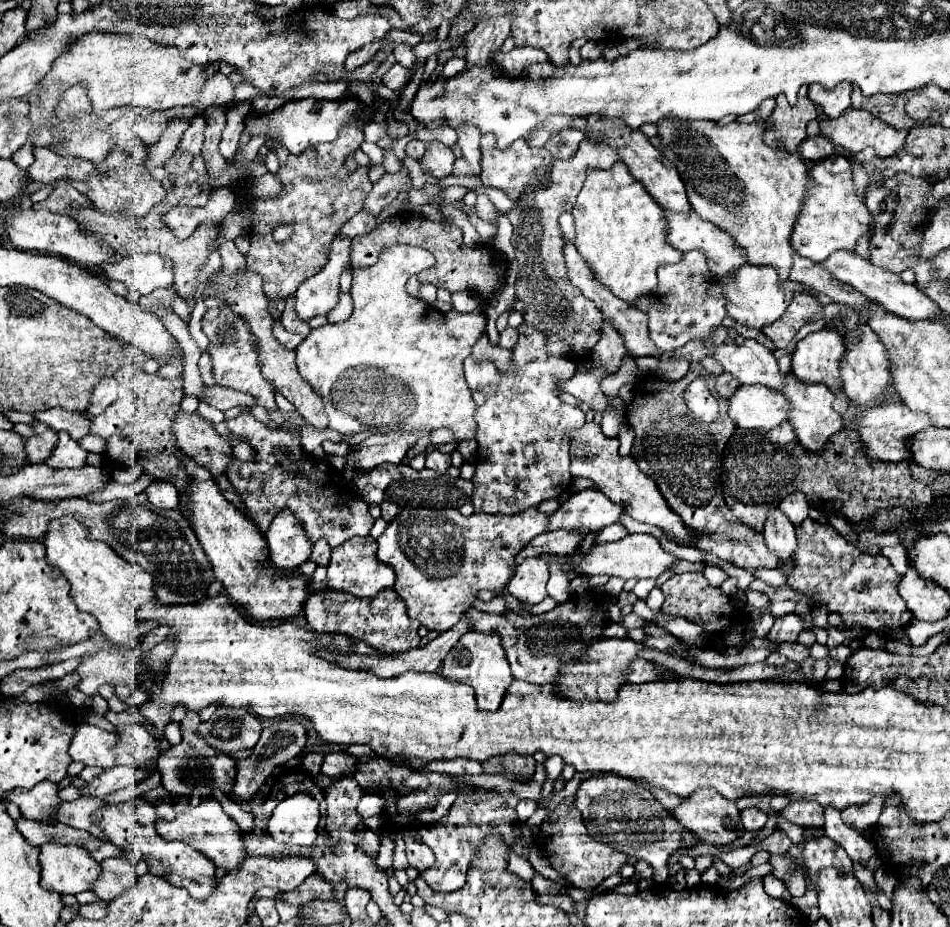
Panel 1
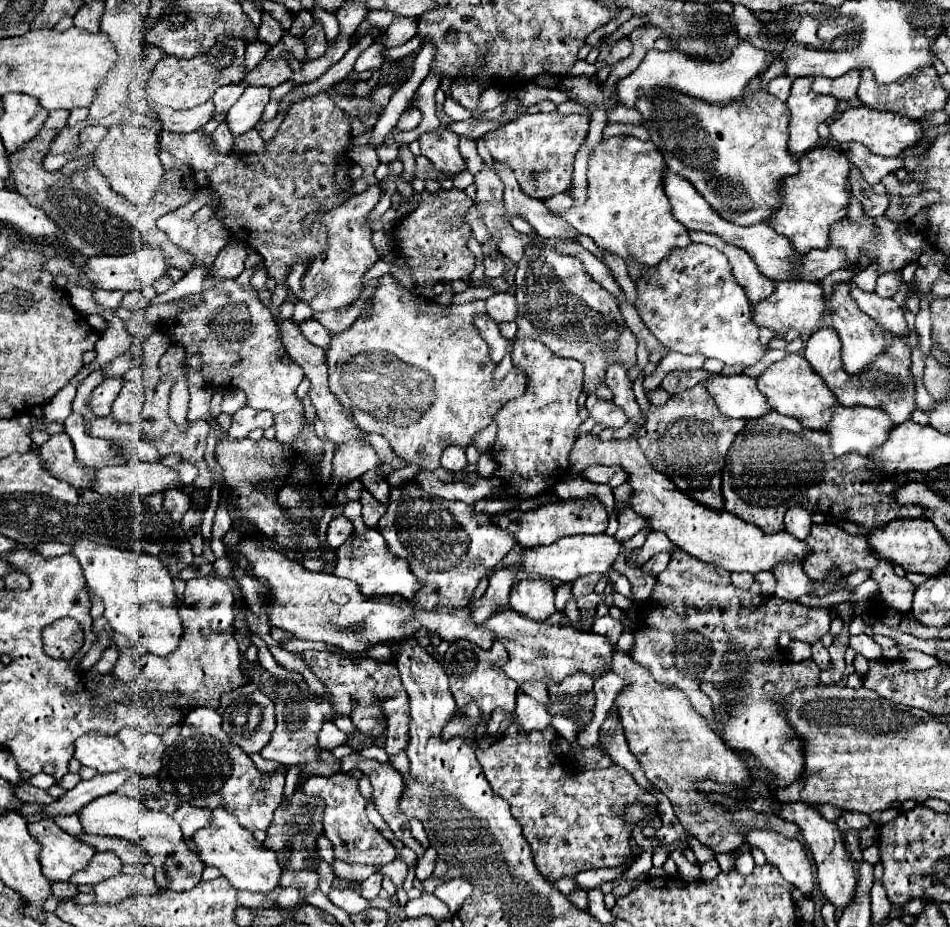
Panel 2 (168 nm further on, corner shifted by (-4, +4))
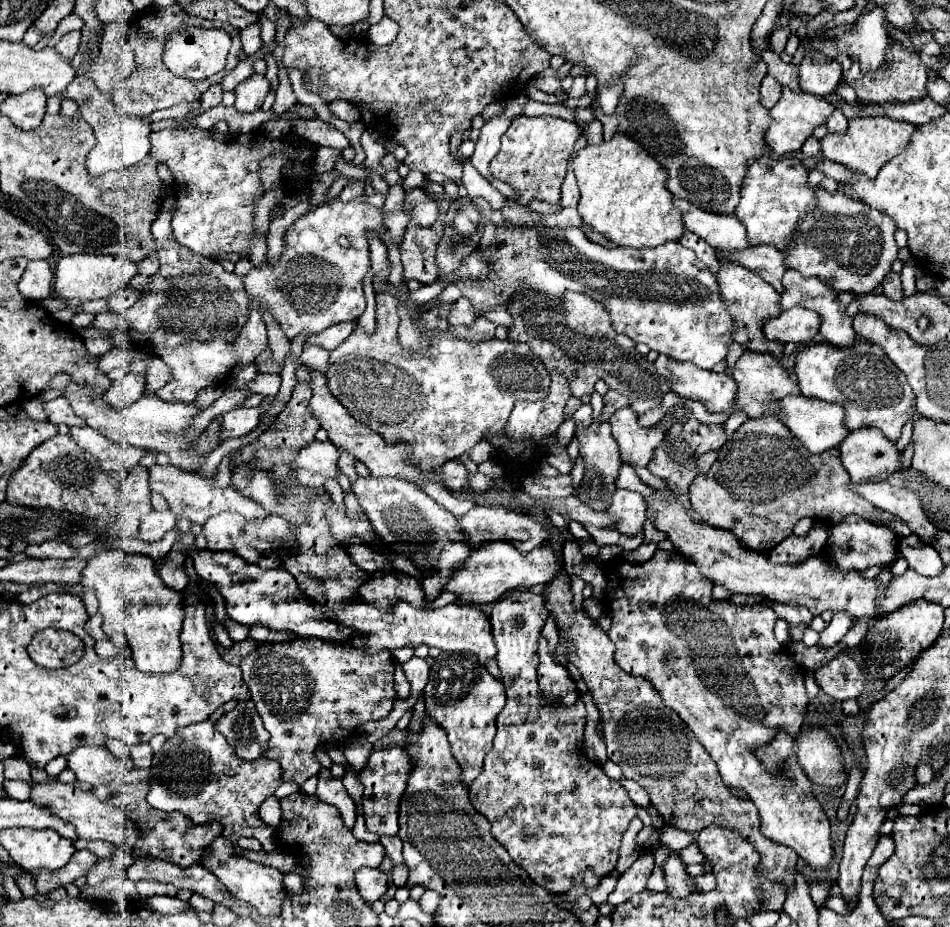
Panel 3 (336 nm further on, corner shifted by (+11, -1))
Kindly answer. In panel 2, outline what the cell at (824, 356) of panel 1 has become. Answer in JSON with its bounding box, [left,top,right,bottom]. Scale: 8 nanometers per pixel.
[805,327,917,425]

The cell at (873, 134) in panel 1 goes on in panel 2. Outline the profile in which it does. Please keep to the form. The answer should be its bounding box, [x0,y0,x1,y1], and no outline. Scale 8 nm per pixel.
[829,105,921,157]

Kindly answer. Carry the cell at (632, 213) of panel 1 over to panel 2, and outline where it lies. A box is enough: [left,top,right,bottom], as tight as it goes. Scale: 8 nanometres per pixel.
[552,137,691,267]

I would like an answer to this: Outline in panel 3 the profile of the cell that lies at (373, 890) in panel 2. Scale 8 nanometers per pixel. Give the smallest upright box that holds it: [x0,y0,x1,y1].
[356,868,390,904]

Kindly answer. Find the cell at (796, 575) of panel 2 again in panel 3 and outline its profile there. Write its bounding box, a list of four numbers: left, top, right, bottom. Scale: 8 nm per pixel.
[772,604,812,626]

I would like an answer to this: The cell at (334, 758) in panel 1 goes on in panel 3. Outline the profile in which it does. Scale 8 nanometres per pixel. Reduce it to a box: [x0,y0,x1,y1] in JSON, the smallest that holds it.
[360,746,412,836]

